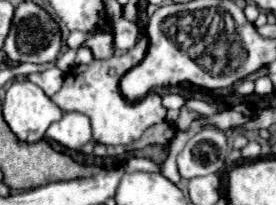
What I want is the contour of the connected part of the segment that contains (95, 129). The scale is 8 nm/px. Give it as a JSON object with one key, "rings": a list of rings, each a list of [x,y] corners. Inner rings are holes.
{"rings":[[[140,37],[138,43],[124,55],[116,55],[110,61],[90,61],[88,65],[76,65],[68,71],[62,89],[52,97],[52,101],[62,111],[78,111],[90,117],[92,121],[92,135],[94,141],[104,145],[130,145],[134,143],[150,125],[166,121],[166,109],[162,105],[160,95],[148,95],[138,103],[128,103],[120,93],[120,77],[136,67],[148,49],[148,39]],[[114,67],[116,75],[108,75],[108,69]]]}

